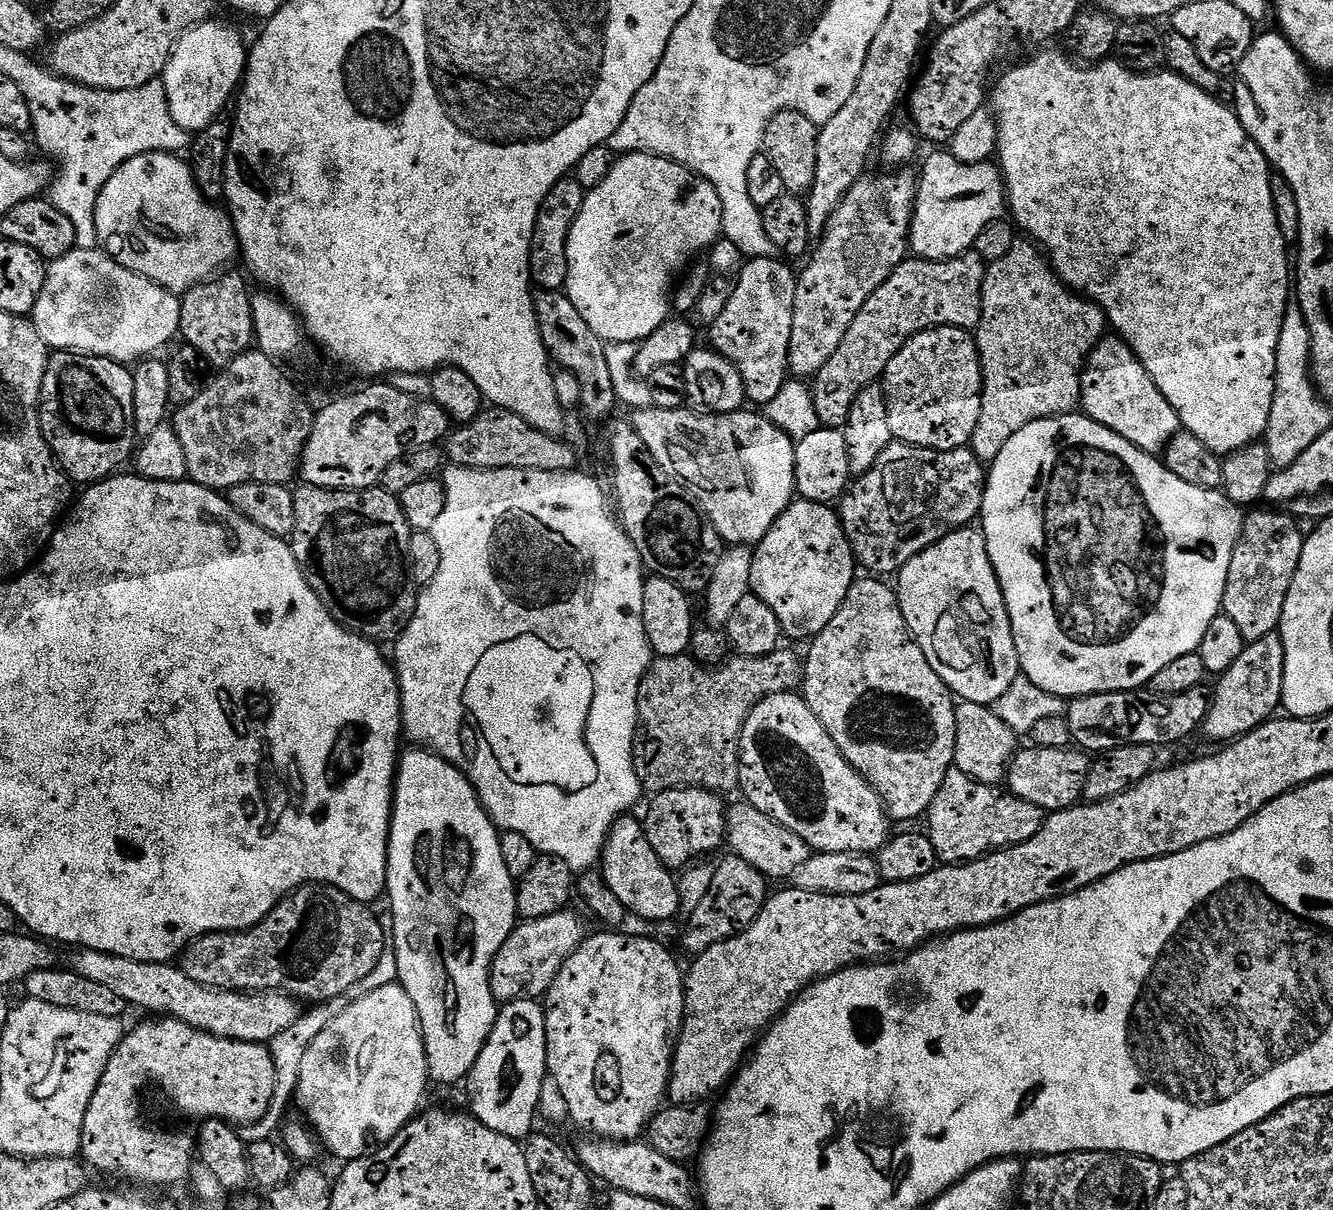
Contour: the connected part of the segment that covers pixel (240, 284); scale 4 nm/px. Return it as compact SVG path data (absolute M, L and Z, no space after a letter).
M240 276L209 278L183 293L180 305L179 335L183 343L195 350L201 361L209 360L219 370L236 356L253 347L250 291Z

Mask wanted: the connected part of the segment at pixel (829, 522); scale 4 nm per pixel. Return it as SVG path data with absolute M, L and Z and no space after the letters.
M793 499L784 513L770 526L770 530L755 545L752 553L751 591L774 612L785 637L807 641L815 638L838 614L853 580L857 579L858 565L852 547L840 525L840 517L827 504Z

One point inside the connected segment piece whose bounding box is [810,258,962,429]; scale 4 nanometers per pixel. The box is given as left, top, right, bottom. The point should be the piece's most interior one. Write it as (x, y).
(920, 294)

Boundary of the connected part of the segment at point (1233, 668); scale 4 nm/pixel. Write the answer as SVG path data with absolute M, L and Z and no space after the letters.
M1277 631L1247 643L1239 658L1217 680L1204 720L1204 734L1217 744L1224 744L1252 732L1281 707L1283 642Z

